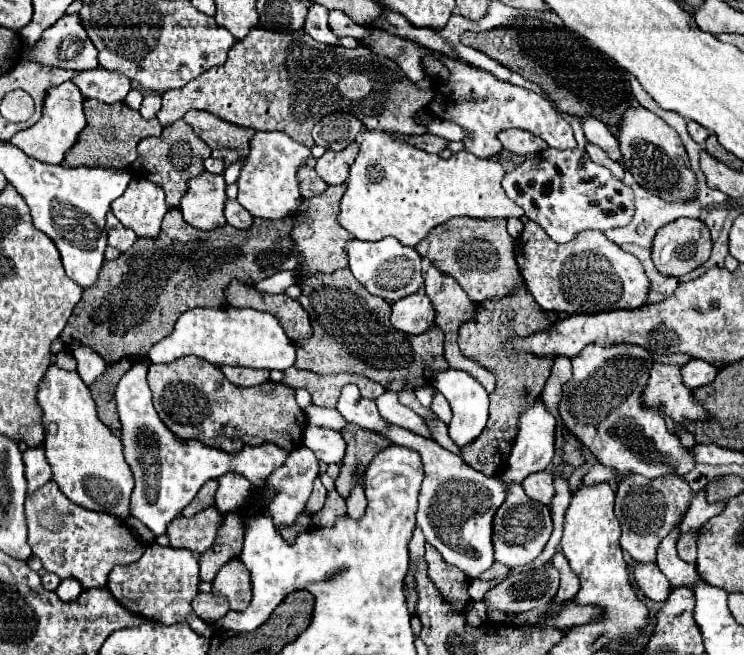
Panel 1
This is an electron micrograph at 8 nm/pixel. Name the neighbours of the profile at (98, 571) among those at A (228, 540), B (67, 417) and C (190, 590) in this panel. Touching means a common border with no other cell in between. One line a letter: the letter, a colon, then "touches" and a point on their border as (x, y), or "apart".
A: apart
B: touches (84, 506)
C: touches (124, 565)

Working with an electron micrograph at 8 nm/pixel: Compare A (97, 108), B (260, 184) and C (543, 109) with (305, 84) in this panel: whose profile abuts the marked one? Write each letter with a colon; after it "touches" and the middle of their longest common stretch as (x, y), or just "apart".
A: touches (159, 121)
B: touches (287, 134)
C: touches (434, 95)

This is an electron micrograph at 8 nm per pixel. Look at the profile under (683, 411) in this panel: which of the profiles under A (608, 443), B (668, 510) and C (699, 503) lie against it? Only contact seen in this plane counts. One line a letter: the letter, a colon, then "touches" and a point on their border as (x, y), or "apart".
A: touches (643, 389)
B: apart
C: apart

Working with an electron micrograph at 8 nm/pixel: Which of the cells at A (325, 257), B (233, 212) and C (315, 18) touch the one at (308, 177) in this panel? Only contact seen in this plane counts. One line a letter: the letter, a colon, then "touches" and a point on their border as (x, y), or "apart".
A: touches (317, 195)
B: apart
C: apart

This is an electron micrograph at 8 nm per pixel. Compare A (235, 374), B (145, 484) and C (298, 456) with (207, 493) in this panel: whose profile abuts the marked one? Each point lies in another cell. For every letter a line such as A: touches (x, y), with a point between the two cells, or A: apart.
A: apart
B: touches (198, 492)
C: apart

